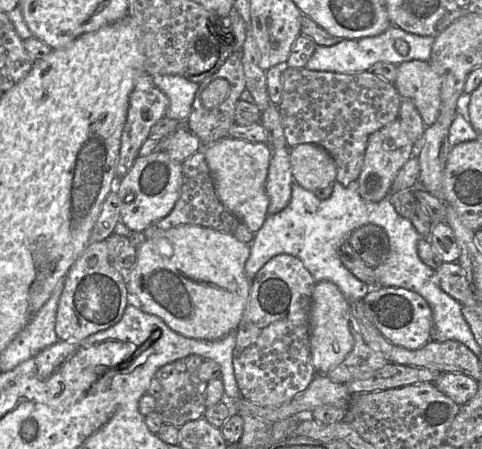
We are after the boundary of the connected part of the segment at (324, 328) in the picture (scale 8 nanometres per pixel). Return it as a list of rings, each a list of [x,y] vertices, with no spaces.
[[[331,281],[315,284],[309,311],[310,347],[312,363],[317,374],[327,373],[342,363],[354,347],[354,338],[350,331],[350,302],[340,288]]]

